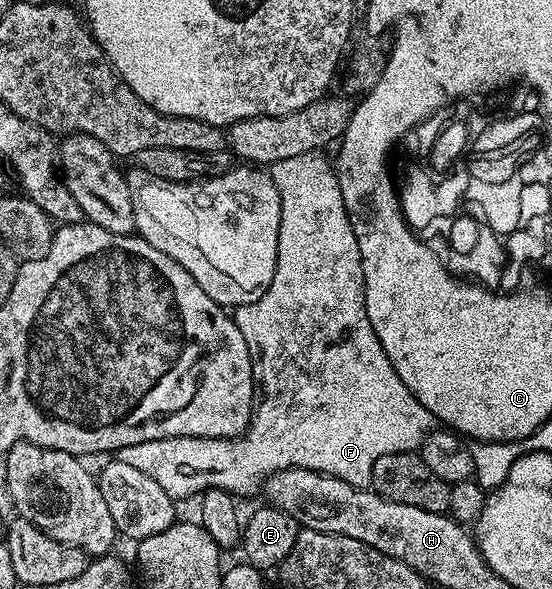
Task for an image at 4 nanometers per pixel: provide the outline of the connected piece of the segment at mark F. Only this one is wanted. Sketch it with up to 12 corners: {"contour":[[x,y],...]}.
{"contour":[[321,151],[271,167],[275,277],[232,312],[259,392],[235,439],[127,445],[174,497],[292,467],[372,484],[433,414],[365,304]]}

